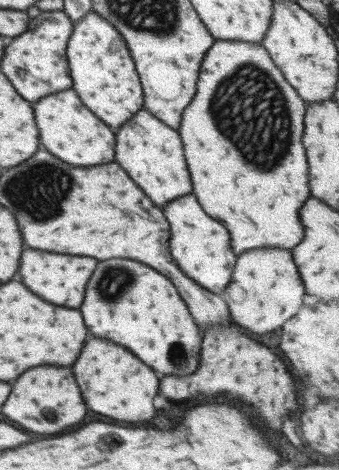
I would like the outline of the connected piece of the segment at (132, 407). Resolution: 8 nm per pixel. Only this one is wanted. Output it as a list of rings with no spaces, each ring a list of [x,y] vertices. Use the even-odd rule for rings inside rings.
[[[87,339],[73,365],[73,375],[83,395],[83,403],[93,413],[113,419],[123,427],[141,425],[155,417],[153,397],[157,395],[157,377],[149,367],[141,365],[133,353],[121,349],[121,345],[117,347],[109,341]]]

